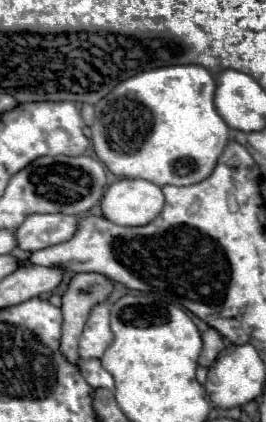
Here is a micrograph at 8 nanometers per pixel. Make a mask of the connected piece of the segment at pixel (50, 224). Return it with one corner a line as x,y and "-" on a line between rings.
32,214
16,230
22,250
42,250
70,240
78,230
78,216
70,214

